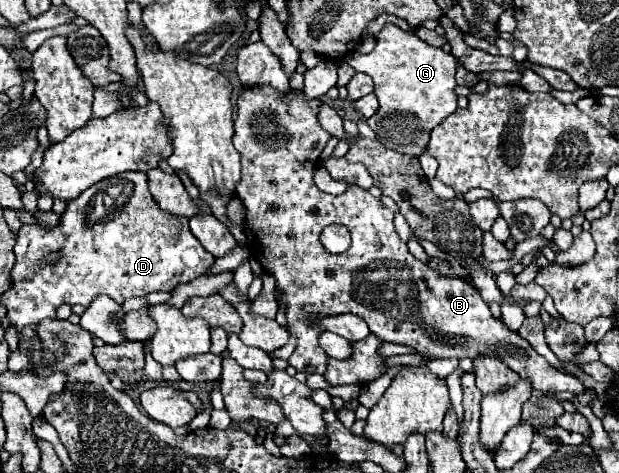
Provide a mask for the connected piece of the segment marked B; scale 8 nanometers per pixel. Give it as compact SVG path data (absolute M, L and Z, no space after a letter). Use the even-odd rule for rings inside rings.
M262 86L262 88L244 88L242 94L240 94L240 98L238 98L238 118L236 118L236 122L234 122L234 130L236 130L236 132L234 132L232 142L234 142L234 148L236 148L236 150L240 152L240 156L242 156L242 180L240 180L238 186L236 186L236 196L242 200L244 208L246 208L246 224L244 224L246 246L250 246L250 254L252 254L254 258L258 258L258 262L262 264L262 268L264 268L268 274L274 274L274 278L276 278L276 288L282 292L282 300L284 300L286 306L288 306L288 310L286 310L288 330L290 330L292 336L296 338L296 348L294 348L292 356L288 358L288 362L290 362L298 372L304 372L304 374L312 374L312 372L322 374L322 372L326 370L326 358L328 358L328 356L326 356L326 352L320 350L320 344L318 344L318 336L320 336L322 330L320 330L320 328L310 328L310 326L308 326L308 316L312 316L312 318L322 318L322 316L334 316L334 314L352 312L352 314L356 314L356 316L360 316L360 318L368 324L370 332L376 334L376 336L380 336L384 342L396 342L396 344L412 346L418 354L422 354L422 356L426 356L426 358L428 358L428 356L430 356L430 358L464 358L464 356L468 356L468 358L476 360L476 358L480 358L480 356L492 356L492 358L502 360L508 368L512 368L514 372L518 372L520 378L528 380L528 382L532 384L532 388L536 388L536 390L540 390L540 392L544 392L544 394L546 394L546 392L564 392L564 390L570 390L570 392L578 394L578 392L584 390L584 386L580 384L580 380L578 380L576 376L566 374L566 372L560 372L558 368L550 366L550 364L530 346L528 340L524 340L518 332L512 332L502 320L494 318L494 316L490 314L488 304L482 302L480 294L478 294L468 282L464 282L464 280L460 280L460 278L456 278L456 276L438 274L438 272L430 270L424 262L416 260L416 258L408 252L406 242L402 242L402 240L398 238L398 234L394 232L394 224L392 224L394 214L392 214L388 208L384 208L382 202L380 202L378 198L374 198L368 190L362 190L362 188L358 188L358 186L348 186L348 190L346 190L344 194L340 194L340 196L332 196L332 194L326 194L326 192L318 190L316 184L312 182L312 172L314 172L316 166L318 166L318 156L320 156L322 148L324 148L326 142L330 140L330 134L328 134L328 132L318 124L318 120L316 120L320 100L316 100L316 98L314 98L314 100L306 100L306 98L298 96L296 100L292 100L292 102L286 104L286 102L282 100L282 96L284 96L284 94L278 96L278 92L274 92L272 88L266 88L266 86ZM328 224L342 224L342 226L346 226L346 228L350 230L350 234L352 234L352 244L350 244L350 248L348 248L346 252L342 252L342 254L332 254L332 252L328 252L328 250L320 244L320 240L318 240L318 238L320 238L320 230L324 230Z

